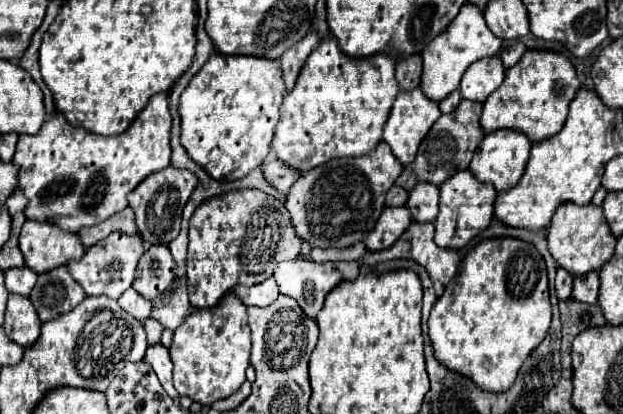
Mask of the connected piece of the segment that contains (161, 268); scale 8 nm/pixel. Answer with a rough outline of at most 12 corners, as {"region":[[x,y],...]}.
{"region":[[151,245],[139,259],[133,289],[149,301],[173,283],[169,247]]}

